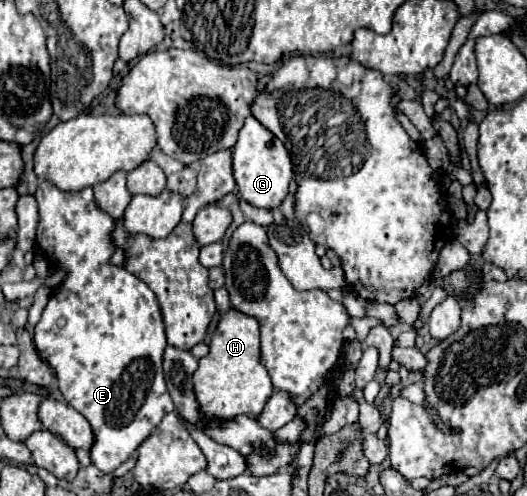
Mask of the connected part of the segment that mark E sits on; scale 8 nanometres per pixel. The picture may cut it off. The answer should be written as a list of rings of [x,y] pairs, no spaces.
[[[39,181],[35,195],[41,215],[37,245],[67,271],[65,281],[53,291],[41,321],[35,325],[37,353],[55,369],[59,391],[65,401],[89,421],[95,435],[89,451],[93,465],[103,473],[111,473],[135,453],[135,449],[161,423],[165,413],[175,409],[161,369],[163,349],[167,345],[165,325],[155,293],[123,267],[109,265],[109,257],[113,253],[113,219],[99,209],[93,189],[87,187],[79,193],[65,193],[47,181]]]

